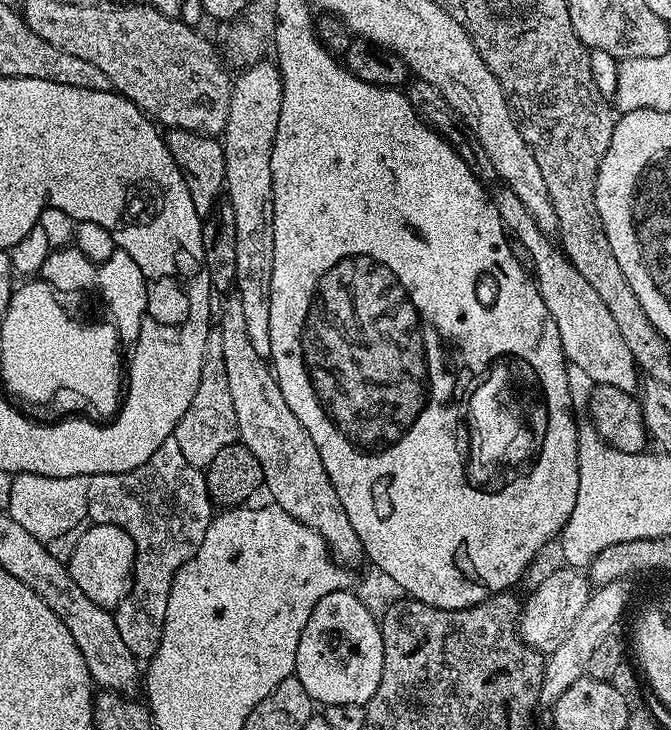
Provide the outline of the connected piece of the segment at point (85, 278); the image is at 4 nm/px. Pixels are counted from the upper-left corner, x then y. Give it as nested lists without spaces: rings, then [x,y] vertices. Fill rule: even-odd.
[[[75,246],[53,249],[47,256],[42,268],[38,273],[43,282],[51,285],[57,293],[63,292],[98,292],[101,294],[108,310],[111,314],[110,320],[114,324],[117,332],[121,334],[138,334],[141,330],[141,322],[144,320],[144,315],[148,311],[148,282],[138,264],[127,252],[120,249],[115,249],[112,256],[102,263],[90,261],[78,248]]]

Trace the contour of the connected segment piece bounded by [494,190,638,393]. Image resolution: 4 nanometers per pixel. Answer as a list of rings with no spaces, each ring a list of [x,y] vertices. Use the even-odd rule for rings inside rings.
[[[501,191],[494,196],[496,209],[500,211],[505,229],[514,234],[515,239],[520,240],[522,246],[526,246],[526,250],[530,250],[530,268],[534,273],[534,283],[542,294],[542,302],[546,302],[546,310],[550,310],[558,326],[565,359],[569,364],[590,374],[593,385],[618,386],[618,390],[635,393],[638,388],[636,359],[630,352],[630,346],[622,342],[618,325],[614,322],[610,310],[606,310],[602,298],[598,298],[598,290],[594,290],[594,286],[590,286],[590,282],[586,282],[586,278],[582,278],[582,274],[574,270],[567,256],[559,251],[552,252],[552,244],[548,241],[551,240],[549,233],[541,232],[534,218],[530,218],[530,210],[522,206],[521,199],[512,191]]]

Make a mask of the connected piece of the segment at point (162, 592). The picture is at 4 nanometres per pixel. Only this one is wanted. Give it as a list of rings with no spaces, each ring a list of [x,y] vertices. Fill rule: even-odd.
[[[170,438],[134,470],[107,472],[90,479],[88,518],[94,524],[117,524],[134,538],[136,561],[132,585],[116,609],[118,634],[130,646],[137,661],[152,659],[162,642],[162,626],[166,618],[166,602],[176,571],[202,546],[206,530],[214,515],[208,497],[208,483],[201,469],[190,466],[178,450],[178,442]]]

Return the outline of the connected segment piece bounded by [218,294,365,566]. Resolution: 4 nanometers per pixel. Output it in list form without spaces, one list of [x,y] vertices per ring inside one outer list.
[[[228,294],[223,297],[224,309],[218,312],[218,330],[222,334],[222,362],[226,362],[226,382],[230,385],[230,398],[234,402],[234,418],[238,418],[239,443],[246,445],[250,454],[258,458],[264,475],[263,487],[272,495],[271,503],[277,508],[286,510],[290,518],[298,518],[306,526],[310,526],[326,542],[332,559],[341,566],[353,566],[365,559],[364,548],[360,544],[358,534],[354,534],[354,526],[350,526],[350,518],[346,518],[346,510],[342,510],[342,498],[338,498],[338,490],[330,482],[326,474],[326,466],[322,466],[322,458],[318,454],[318,446],[314,446],[310,434],[306,434],[306,426],[294,418],[294,410],[286,406],[286,398],[282,398],[282,390],[276,381],[269,361],[250,346],[250,333],[246,330],[246,313],[242,310],[239,295]]]

